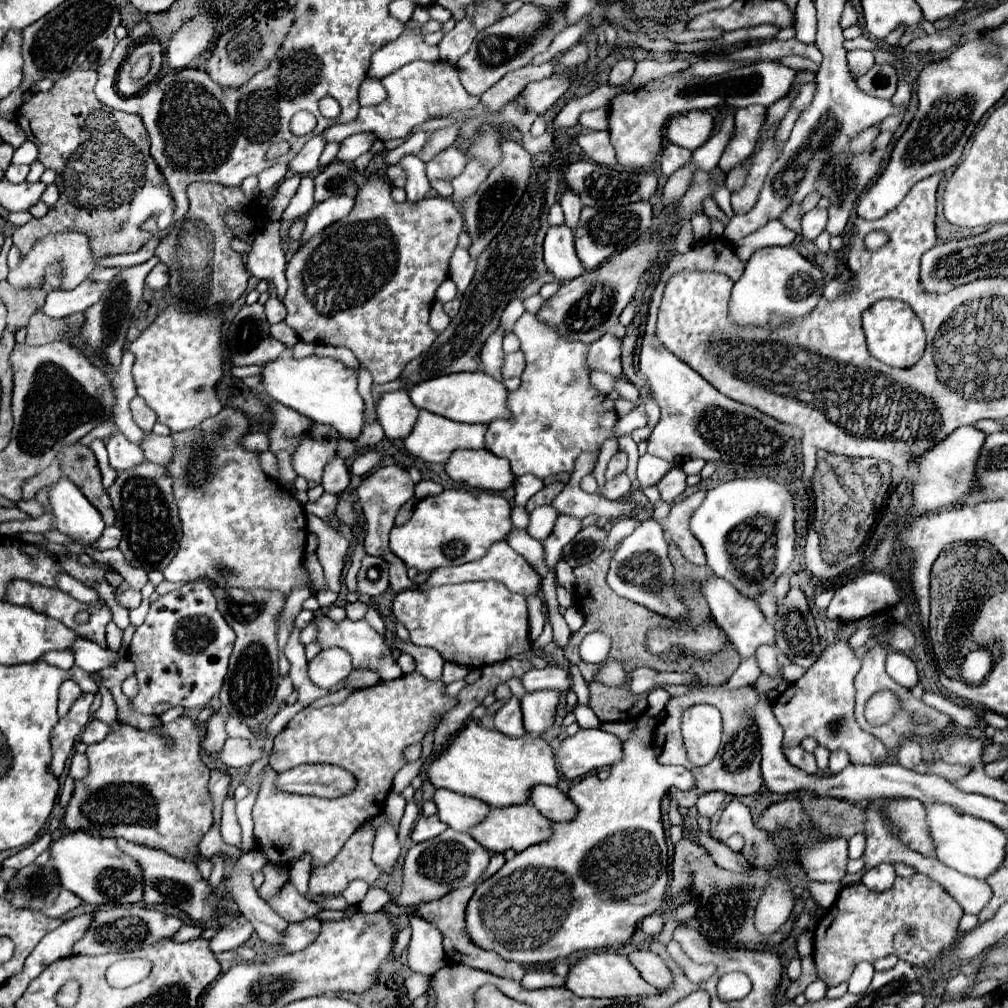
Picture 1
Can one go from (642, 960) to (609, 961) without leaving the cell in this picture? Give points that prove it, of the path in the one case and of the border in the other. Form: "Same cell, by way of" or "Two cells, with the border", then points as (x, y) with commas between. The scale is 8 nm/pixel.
Two cells, with the border (627, 956), (629, 962), (639, 971), (641, 978), (647, 984), (658, 988), (660, 991)

